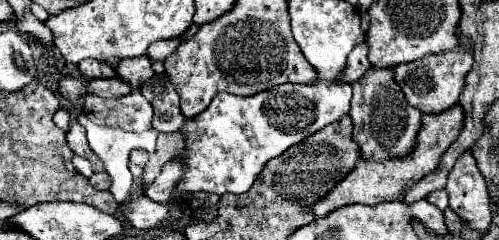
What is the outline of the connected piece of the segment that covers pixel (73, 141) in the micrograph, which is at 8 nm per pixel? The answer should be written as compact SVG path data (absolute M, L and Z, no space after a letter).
M71 120L71 122L69 122L69 130L67 130L65 138L67 138L69 148L71 148L77 156L83 156L83 158L87 158L87 160L91 162L91 166L93 166L95 172L105 170L105 168L103 168L103 162L101 162L101 160L97 158L97 154L89 148L87 138L85 138L85 128L83 128L77 120Z

